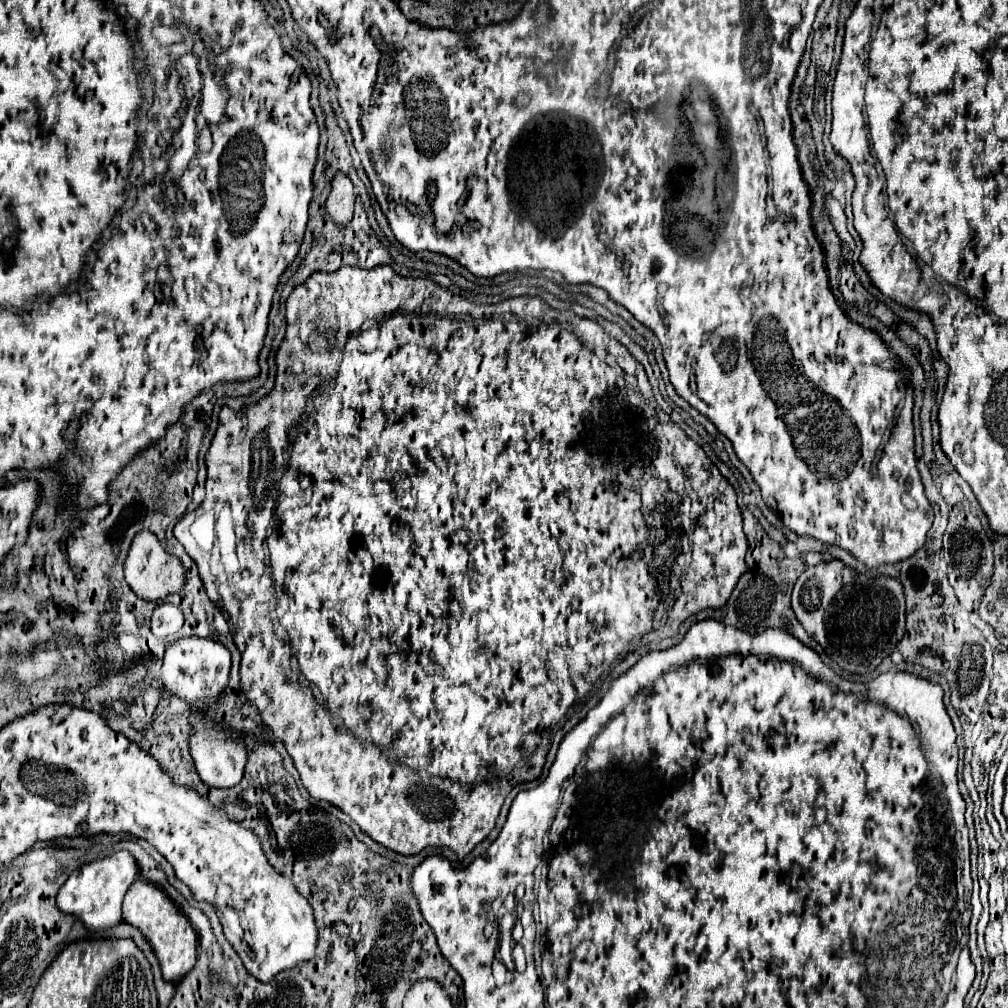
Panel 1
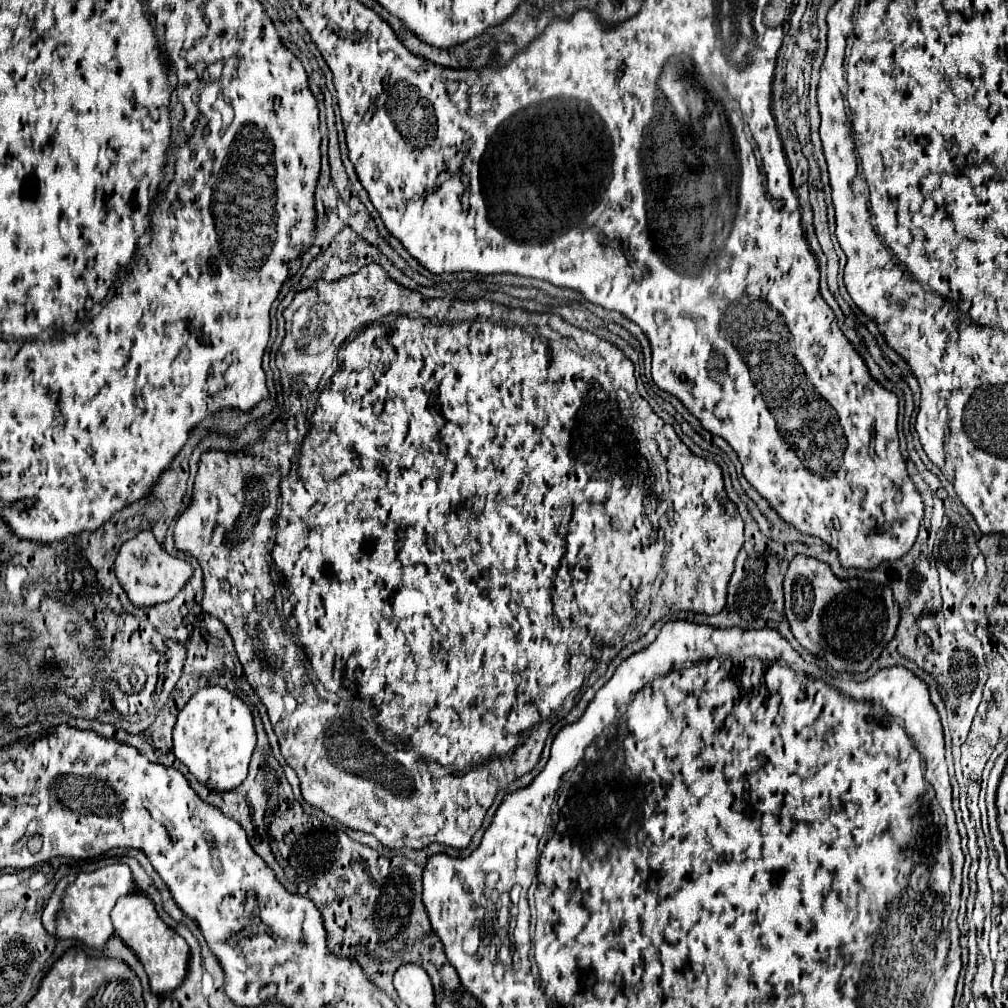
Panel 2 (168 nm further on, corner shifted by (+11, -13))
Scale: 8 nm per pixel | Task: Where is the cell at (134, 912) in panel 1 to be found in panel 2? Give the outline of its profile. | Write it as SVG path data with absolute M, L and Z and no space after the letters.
M139 891L121 897L111 911L111 919L113 919L117 937L121 937L125 945L129 945L129 949L133 949L133 953L137 953L139 961L143 963L145 973L149 975L151 991L157 995L163 995L163 993L171 993L173 989L177 989L177 985L181 985L187 973L189 945L175 929L169 929L161 921L151 897Z

